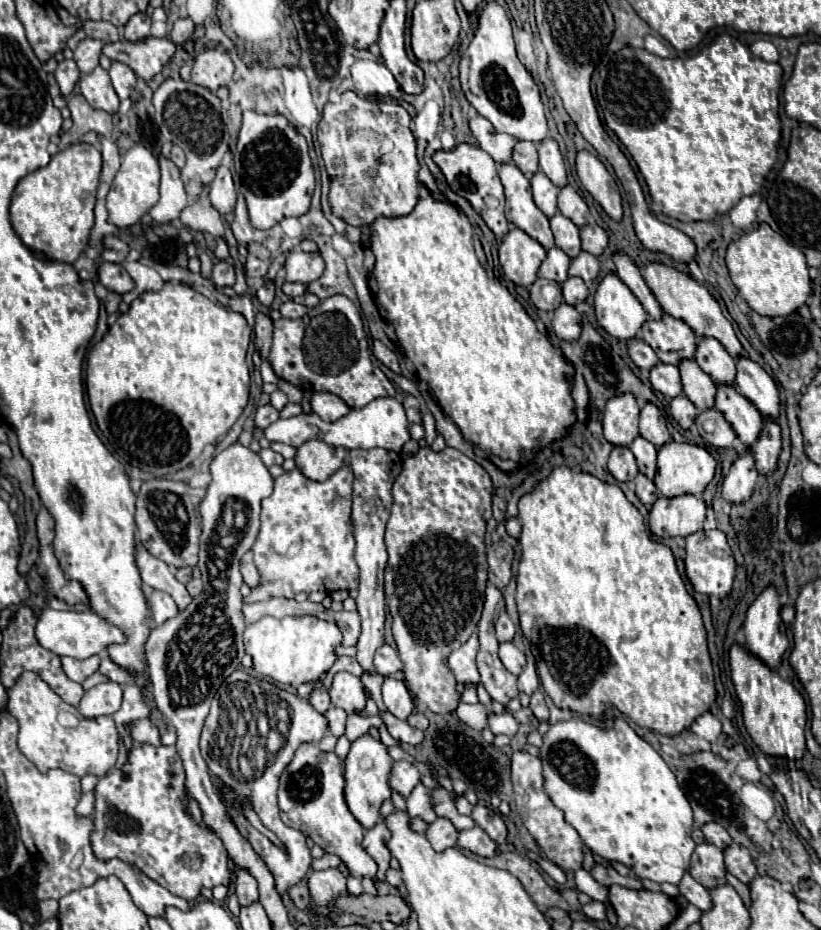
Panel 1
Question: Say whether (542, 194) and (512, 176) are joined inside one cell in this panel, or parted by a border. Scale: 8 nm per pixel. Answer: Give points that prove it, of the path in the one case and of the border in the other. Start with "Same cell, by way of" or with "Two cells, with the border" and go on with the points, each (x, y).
Two cells, with the border (530, 179), (533, 200), (537, 208), (550, 219)

